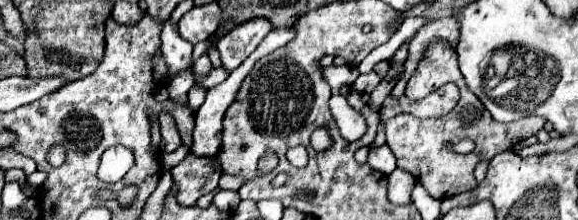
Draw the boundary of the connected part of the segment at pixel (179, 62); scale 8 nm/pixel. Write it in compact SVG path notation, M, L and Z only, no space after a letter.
M167 21L161 31L161 55L169 71L167 83L171 83L173 77L177 77L181 71L193 69L191 53L193 53L193 45L179 35L177 27L171 21Z

